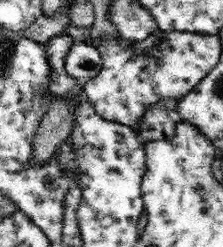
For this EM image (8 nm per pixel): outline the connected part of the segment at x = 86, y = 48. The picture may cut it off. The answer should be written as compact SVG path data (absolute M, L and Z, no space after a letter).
M79 43L67 52L66 68L71 76L85 81L97 76L103 62L95 46L89 43Z

